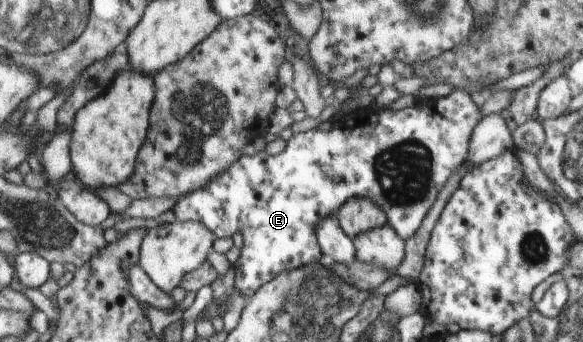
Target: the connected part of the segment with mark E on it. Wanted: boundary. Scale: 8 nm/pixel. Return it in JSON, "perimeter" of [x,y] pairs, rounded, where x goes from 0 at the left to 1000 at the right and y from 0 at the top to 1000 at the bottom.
{"perimeter":[[[779,260],[775,272],[753,287],[738,287],[717,292],[715,304],[708,313],[696,313],[688,322],[659,322],[652,330],[607,330],[607,336],[593,336],[583,348],[580,371],[568,371],[566,383],[551,383],[545,374],[525,386],[513,386],[501,392],[499,404],[492,412],[492,427],[484,447],[465,456],[453,436],[431,442],[419,450],[410,468],[405,468],[388,503],[377,515],[367,515],[348,550],[338,553],[334,561],[322,567],[312,579],[302,602],[297,605],[295,620],[304,632],[305,646],[345,646],[357,670],[370,673],[370,693],[395,693],[401,684],[417,687],[417,719],[408,760],[401,772],[403,784],[403,845],[417,857],[429,874],[443,842],[449,842],[463,819],[470,816],[480,798],[523,778],[525,772],[537,772],[545,766],[552,740],[547,708],[542,699],[539,661],[549,640],[563,629],[580,623],[580,611],[587,605],[593,585],[604,582],[607,573],[630,576],[640,591],[645,591],[664,623],[666,655],[669,655],[695,705],[707,693],[714,673],[720,664],[727,632],[738,617],[738,605],[744,594],[748,573],[755,564],[758,547],[768,518],[775,512],[775,500],[782,500],[796,471],[799,453],[804,453],[804,430],[808,424],[811,389],[816,371],[825,360],[828,330],[825,313],[820,310],[806,275],[796,263]]]}

